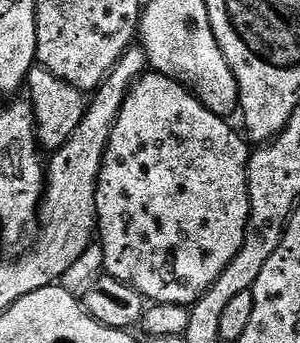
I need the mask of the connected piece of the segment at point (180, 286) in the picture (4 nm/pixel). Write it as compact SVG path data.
M146 72L134 82L129 89L127 100L123 100L123 108L111 128L109 143L103 156L103 164L99 172L97 185L97 234L101 248L101 265L104 273L110 278L119 280L131 288L135 288L142 298L150 303L179 304L192 307L194 302L223 276L223 268L235 260L235 252L243 248L243 240L249 229L249 155L251 146L240 133L229 127L226 119L215 116L215 112L208 110L197 97L182 83L168 78L165 74Z

